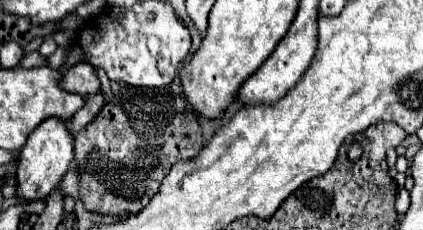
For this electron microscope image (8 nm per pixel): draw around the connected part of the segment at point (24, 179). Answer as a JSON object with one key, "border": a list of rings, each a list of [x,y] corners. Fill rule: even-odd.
{"border":[[[60,118],[44,120],[44,124],[40,124],[32,132],[32,136],[28,138],[28,142],[24,144],[20,152],[20,162],[18,162],[18,172],[16,172],[18,196],[28,198],[28,200],[46,198],[64,178],[72,158],[74,158],[74,140],[72,140],[68,120],[60,120]]]}

